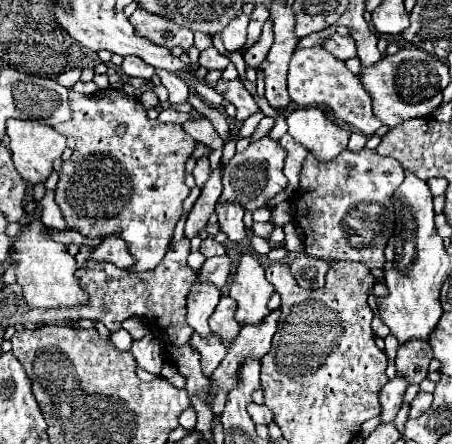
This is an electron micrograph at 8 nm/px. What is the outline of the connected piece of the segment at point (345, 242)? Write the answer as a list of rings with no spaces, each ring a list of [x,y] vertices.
[[[367,147],[361,151],[345,149],[331,163],[319,163],[315,155],[307,153],[299,173],[299,191],[293,197],[293,221],[303,231],[305,253],[325,261],[357,261],[369,269],[383,267],[383,249],[395,225],[391,195],[403,177],[399,161],[381,157]]]

